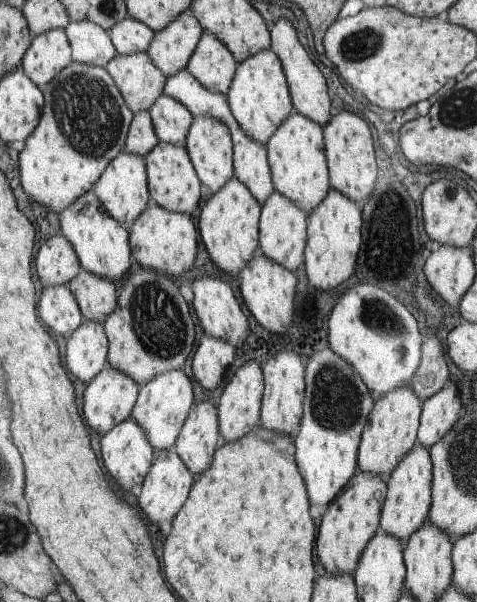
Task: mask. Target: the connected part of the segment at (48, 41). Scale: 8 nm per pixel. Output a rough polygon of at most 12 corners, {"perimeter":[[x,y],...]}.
{"perimeter":[[63,29],[35,35],[21,68],[45,86],[73,61]]}

